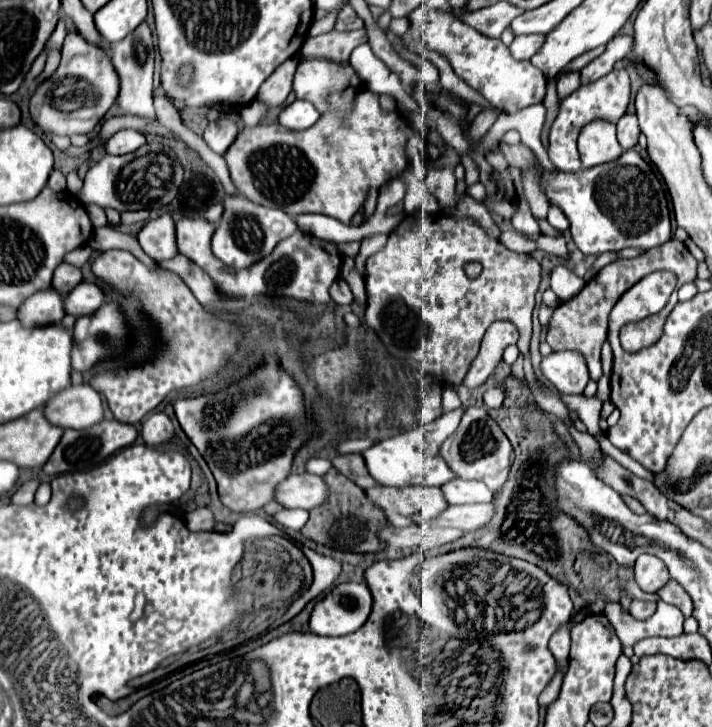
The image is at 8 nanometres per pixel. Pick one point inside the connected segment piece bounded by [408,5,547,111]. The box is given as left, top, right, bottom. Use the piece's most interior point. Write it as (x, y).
(486, 64)

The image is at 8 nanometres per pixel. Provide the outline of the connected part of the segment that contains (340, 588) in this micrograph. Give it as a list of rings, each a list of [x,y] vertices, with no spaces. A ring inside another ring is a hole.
[[[340,583],[320,599],[310,617],[310,631],[316,635],[348,635],[358,631],[372,609],[372,595],[366,583]]]

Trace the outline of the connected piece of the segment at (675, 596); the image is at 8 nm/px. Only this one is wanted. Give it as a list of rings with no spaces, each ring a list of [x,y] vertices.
[[[670,579],[668,585],[664,585],[664,589],[656,591],[656,595],[660,597],[660,601],[676,605],[684,613],[684,617],[692,615],[692,599],[688,597],[688,593],[674,579]]]

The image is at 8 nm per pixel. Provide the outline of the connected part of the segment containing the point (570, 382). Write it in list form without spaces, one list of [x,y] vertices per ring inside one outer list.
[[[560,351],[542,359],[544,377],[560,393],[582,393],[590,375],[582,353]]]

